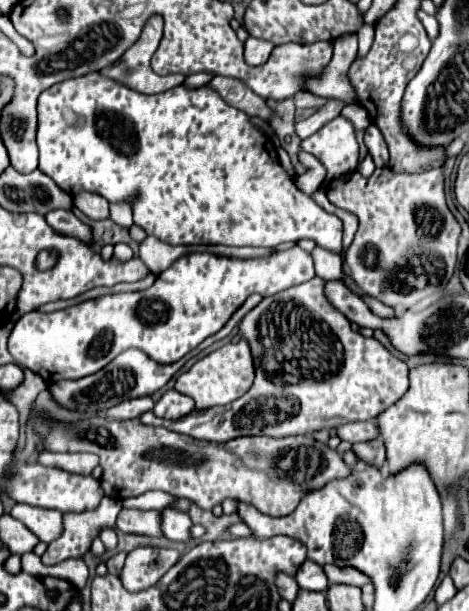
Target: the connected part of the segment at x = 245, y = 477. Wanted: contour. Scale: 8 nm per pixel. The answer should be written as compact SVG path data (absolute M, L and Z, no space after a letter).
M88 418L76 424L56 424L46 420L34 420L38 424L38 432L44 436L44 448L50 452L92 452L100 458L102 478L100 486L108 498L126 500L140 496L150 490L162 490L178 498L188 498L200 508L214 508L222 504L226 498L234 498L238 502L248 502L256 506L260 512L270 516L286 516L294 512L298 502L310 492L322 488L330 480L348 478L352 470L344 464L342 456L328 448L326 444L314 440L310 434L304 436L288 436L288 438L268 438L268 436L242 436L234 438L226 444L220 442L202 442L184 434L170 432L166 428L146 426L134 420L106 420L106 418Z

